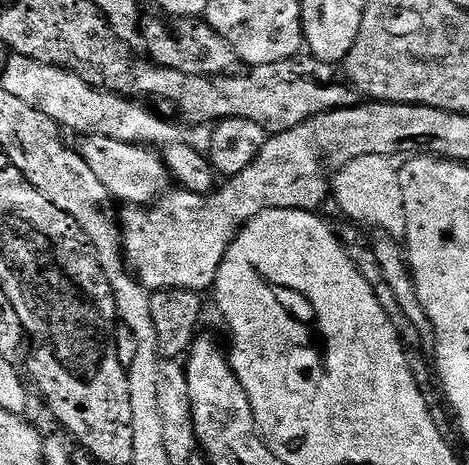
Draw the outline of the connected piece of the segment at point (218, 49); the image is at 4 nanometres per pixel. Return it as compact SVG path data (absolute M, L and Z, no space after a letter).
M161 18L154 19L150 24L143 26L140 31L141 38L146 38L146 51L149 62L167 67L173 71L179 71L185 75L199 75L200 77L213 77L215 75L236 75L240 71L240 60L238 54L208 26L205 21L193 19L179 19L178 39L161 23Z

